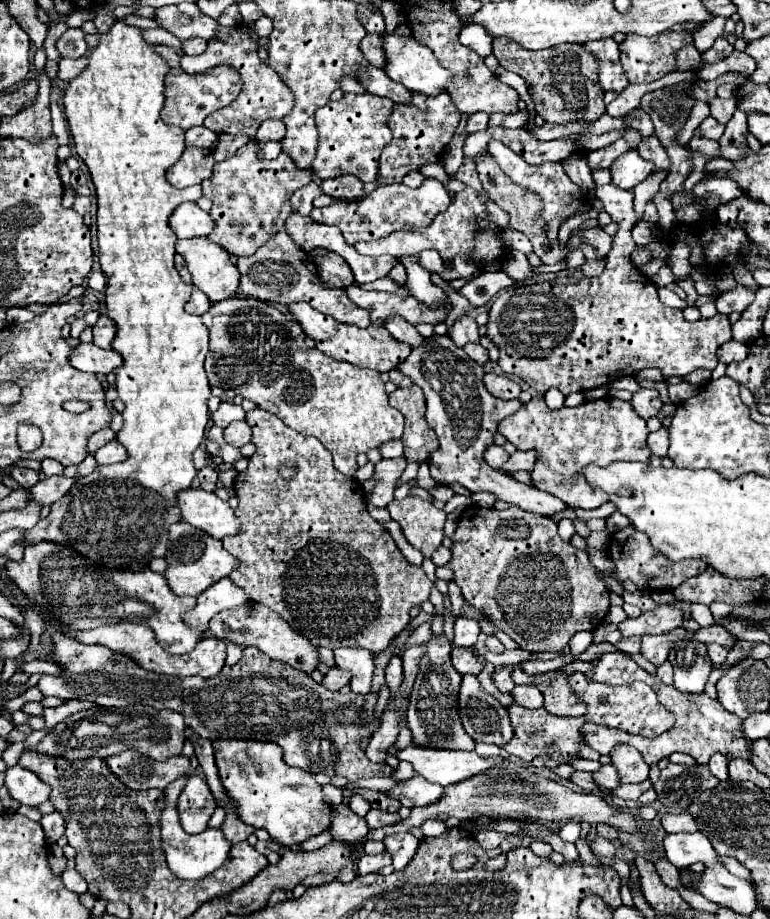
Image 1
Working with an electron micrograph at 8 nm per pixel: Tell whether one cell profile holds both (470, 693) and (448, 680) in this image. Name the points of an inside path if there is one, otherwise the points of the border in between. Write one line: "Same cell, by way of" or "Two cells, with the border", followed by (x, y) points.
Two cells, with the border (462, 676), (461, 688), (459, 691), (459, 711), (461, 723), (463, 724), (465, 731), (473, 738), (473, 741), (476, 742)

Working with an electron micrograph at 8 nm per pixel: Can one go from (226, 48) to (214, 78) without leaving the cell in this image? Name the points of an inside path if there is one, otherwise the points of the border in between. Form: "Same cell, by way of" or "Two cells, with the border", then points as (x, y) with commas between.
Two cells, with the border (188, 73), (200, 75), (213, 67), (228, 65), (238, 71), (242, 85)

